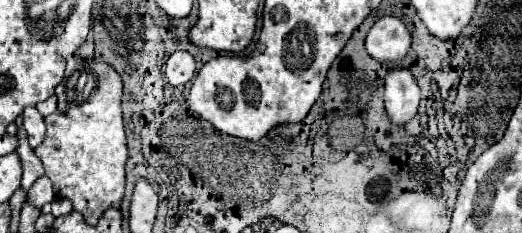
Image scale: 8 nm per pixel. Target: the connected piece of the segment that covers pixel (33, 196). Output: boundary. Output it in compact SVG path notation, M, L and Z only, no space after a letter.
M44 175L44 177L40 177L40 179L38 179L38 181L36 181L36 183L30 187L26 203L30 203L32 207L40 209L42 205L46 205L46 203L52 203L52 201L54 201L52 183L50 183L50 179Z

